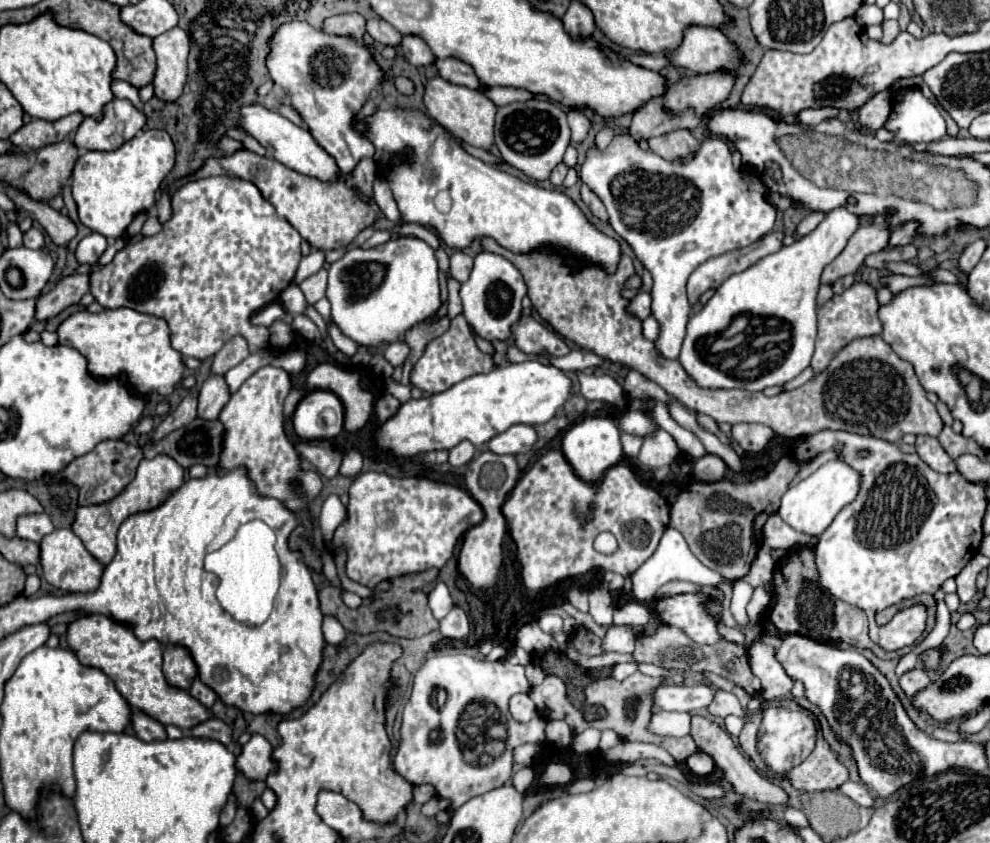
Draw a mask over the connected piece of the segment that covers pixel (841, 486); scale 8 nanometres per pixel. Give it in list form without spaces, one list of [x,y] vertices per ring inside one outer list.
[[[833,458],[823,466],[819,466],[817,472],[809,474],[807,478],[803,478],[785,492],[785,496],[781,498],[779,516],[783,518],[783,522],[787,522],[791,528],[799,532],[821,536],[833,522],[833,518],[855,500],[859,488],[861,488],[861,472],[851,468],[843,458]]]

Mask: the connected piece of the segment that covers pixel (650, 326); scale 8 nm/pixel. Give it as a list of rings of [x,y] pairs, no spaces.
[[[653,316],[643,320],[643,334],[647,336],[647,340],[657,340],[657,336],[659,336],[659,322]]]

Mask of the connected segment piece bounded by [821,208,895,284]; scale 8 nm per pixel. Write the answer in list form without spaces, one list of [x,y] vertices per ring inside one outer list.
[[[889,208],[887,214],[877,214],[869,222],[863,222],[859,226],[859,230],[851,236],[845,250],[831,264],[825,266],[821,282],[833,284],[837,278],[841,278],[845,274],[855,274],[857,268],[863,264],[863,260],[869,254],[885,250],[889,246],[889,238],[893,232],[887,218],[893,214],[895,214],[895,210]]]

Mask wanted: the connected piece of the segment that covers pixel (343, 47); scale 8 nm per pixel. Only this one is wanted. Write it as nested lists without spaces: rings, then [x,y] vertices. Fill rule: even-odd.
[[[295,20],[283,24],[283,28],[275,32],[271,40],[271,56],[267,56],[267,68],[273,82],[279,84],[291,106],[309,124],[317,144],[333,156],[339,172],[351,174],[361,158],[373,156],[375,148],[351,128],[355,112],[363,108],[369,92],[385,78],[365,44],[351,36],[319,32],[307,22]]]

